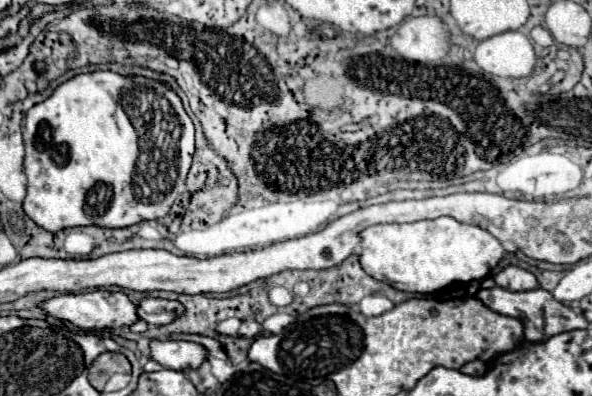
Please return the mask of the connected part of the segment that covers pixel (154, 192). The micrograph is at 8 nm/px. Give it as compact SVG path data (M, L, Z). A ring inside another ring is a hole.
M99 70L93 74L79 74L79 76L63 82L61 86L57 86L55 92L45 102L35 104L25 116L23 142L25 142L25 174L27 174L27 196L23 200L23 210L35 224L39 224L41 228L45 228L49 232L59 232L59 230L75 228L75 226L127 228L127 226L139 224L143 220L155 220L155 218L167 216L175 198L179 196L179 188L185 184L187 172L191 168L193 150L195 150L193 122L185 114L179 96L171 88L159 88L159 82L139 78L139 76L123 78L123 76L109 72L109 70L105 70L105 72Z

